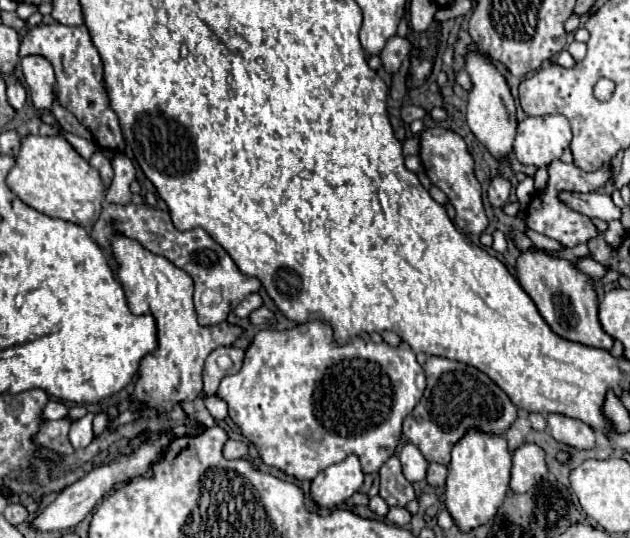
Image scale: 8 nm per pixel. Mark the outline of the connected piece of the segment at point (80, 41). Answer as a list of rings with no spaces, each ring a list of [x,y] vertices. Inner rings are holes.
[[[62,23],[38,25],[38,27],[30,29],[20,43],[20,57],[26,57],[26,55],[42,55],[52,63],[52,67],[56,71],[60,105],[66,107],[70,113],[74,113],[74,117],[90,129],[94,143],[98,147],[122,153],[124,137],[122,137],[122,131],[118,125],[118,117],[108,105],[102,59],[92,43],[88,27],[86,25],[68,27]]]

